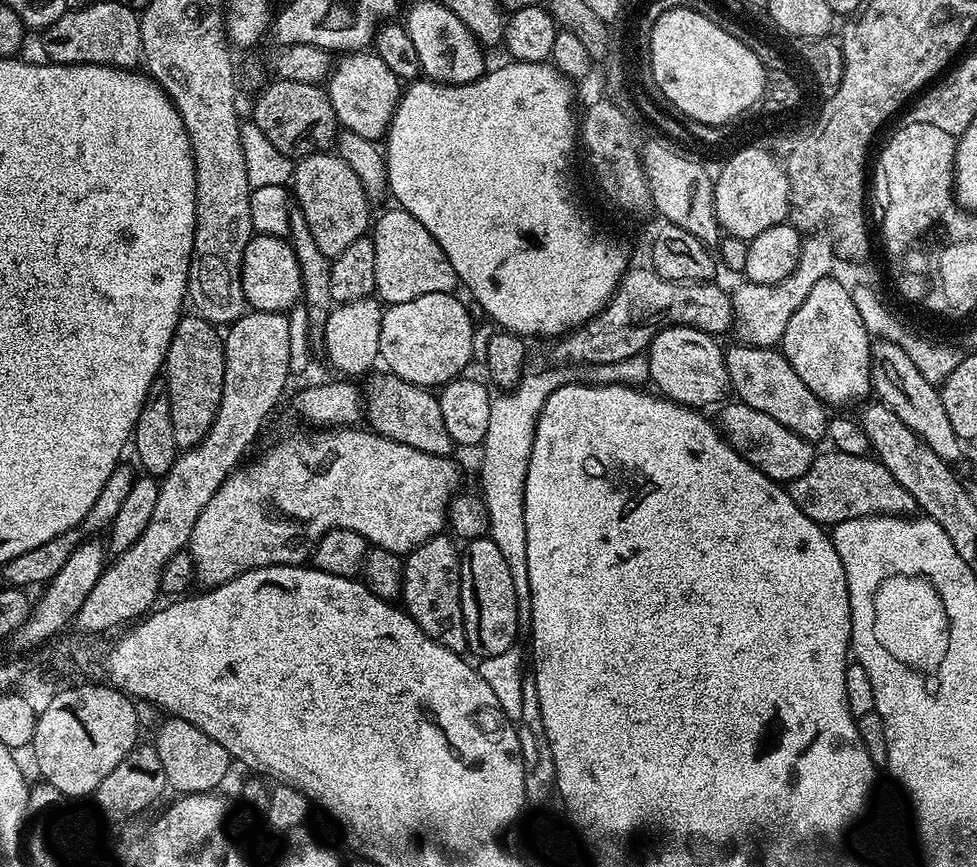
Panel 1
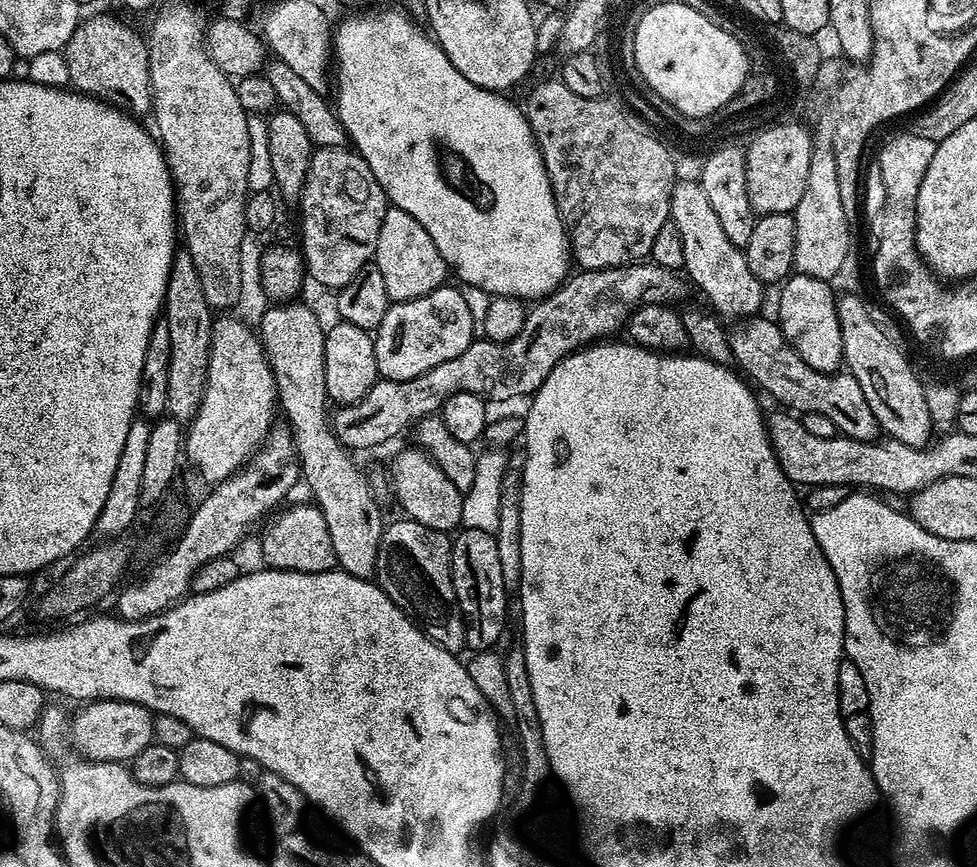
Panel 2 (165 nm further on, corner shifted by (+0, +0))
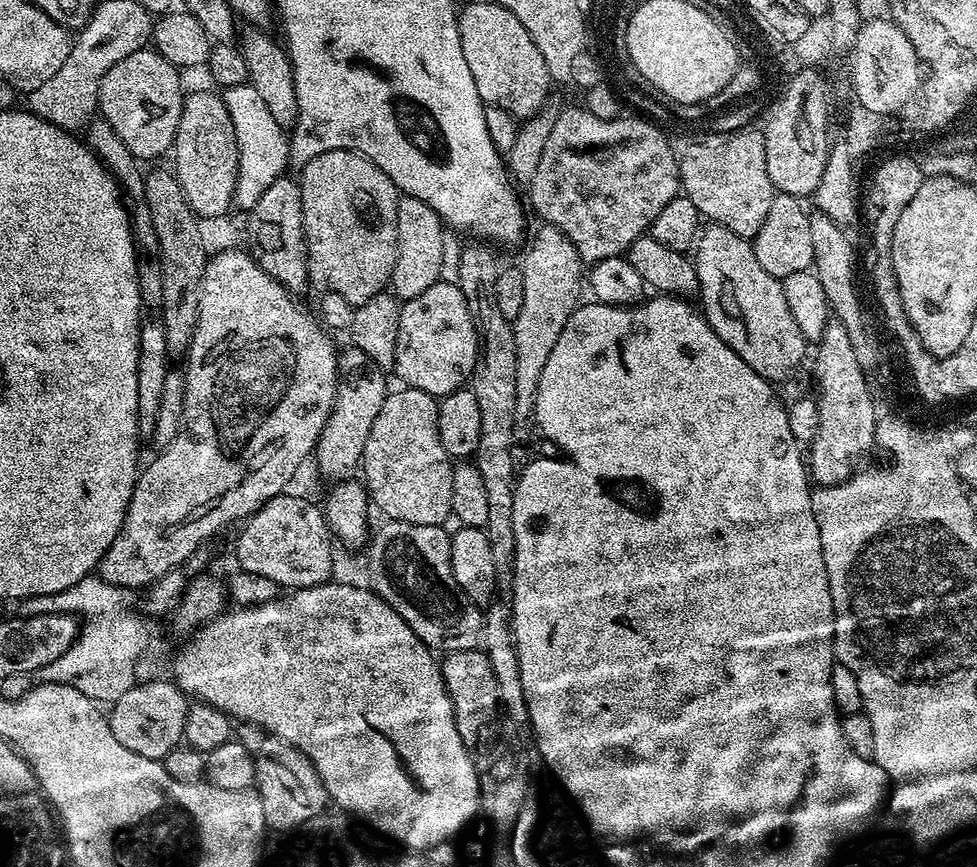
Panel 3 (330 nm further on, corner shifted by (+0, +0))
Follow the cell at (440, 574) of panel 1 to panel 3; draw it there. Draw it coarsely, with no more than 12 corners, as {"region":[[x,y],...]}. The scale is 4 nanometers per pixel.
{"region":[[388,520],[371,591],[436,654],[477,647],[441,525]]}

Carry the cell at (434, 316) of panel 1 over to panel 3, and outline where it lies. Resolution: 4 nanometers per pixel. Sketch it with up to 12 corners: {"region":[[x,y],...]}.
{"region":[[460,285],[401,303],[395,375],[437,398],[478,349]]}

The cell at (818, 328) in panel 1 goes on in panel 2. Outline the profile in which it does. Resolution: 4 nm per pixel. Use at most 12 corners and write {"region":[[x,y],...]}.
{"region":[[792,274],[778,323],[806,366],[844,364],[831,283]]}

